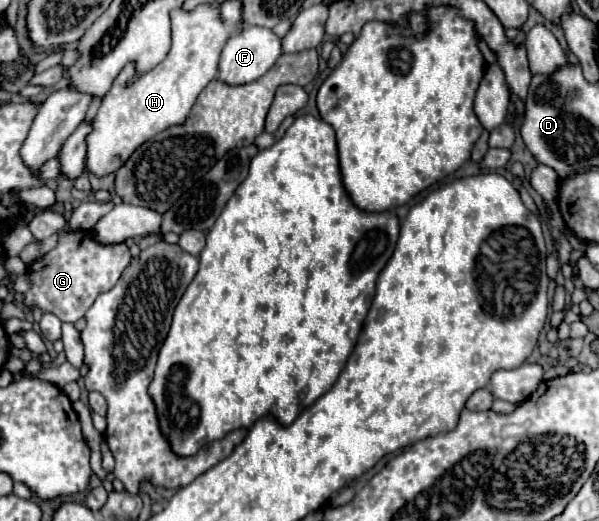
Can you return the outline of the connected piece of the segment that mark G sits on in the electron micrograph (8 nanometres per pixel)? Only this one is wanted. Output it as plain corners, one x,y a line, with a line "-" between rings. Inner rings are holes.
68,229
60,233
54,249
34,259
26,267
26,275
30,279
30,289
24,293
24,305
28,309
40,307
42,313
56,315
62,323
76,323
88,307
94,303
96,295
110,291
120,279
124,267
128,267
132,255
126,243
104,245
98,243
92,231
74,231

